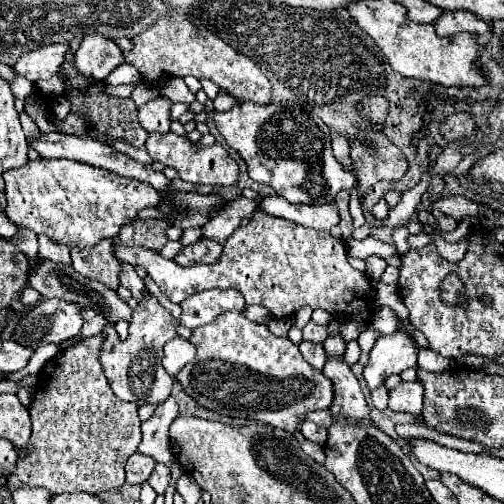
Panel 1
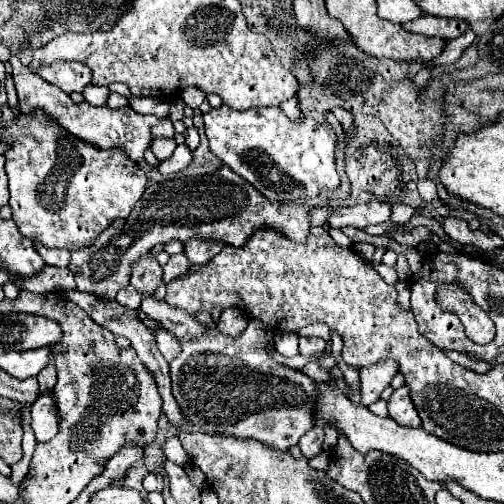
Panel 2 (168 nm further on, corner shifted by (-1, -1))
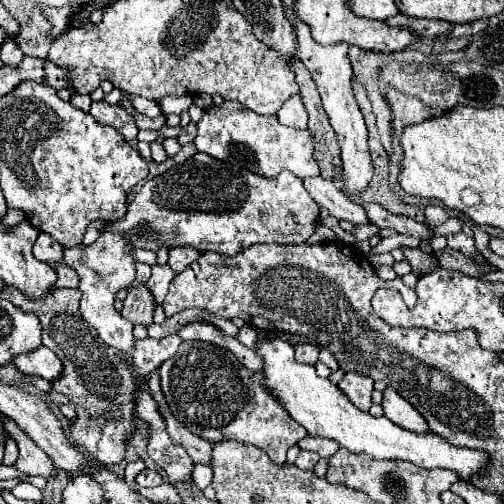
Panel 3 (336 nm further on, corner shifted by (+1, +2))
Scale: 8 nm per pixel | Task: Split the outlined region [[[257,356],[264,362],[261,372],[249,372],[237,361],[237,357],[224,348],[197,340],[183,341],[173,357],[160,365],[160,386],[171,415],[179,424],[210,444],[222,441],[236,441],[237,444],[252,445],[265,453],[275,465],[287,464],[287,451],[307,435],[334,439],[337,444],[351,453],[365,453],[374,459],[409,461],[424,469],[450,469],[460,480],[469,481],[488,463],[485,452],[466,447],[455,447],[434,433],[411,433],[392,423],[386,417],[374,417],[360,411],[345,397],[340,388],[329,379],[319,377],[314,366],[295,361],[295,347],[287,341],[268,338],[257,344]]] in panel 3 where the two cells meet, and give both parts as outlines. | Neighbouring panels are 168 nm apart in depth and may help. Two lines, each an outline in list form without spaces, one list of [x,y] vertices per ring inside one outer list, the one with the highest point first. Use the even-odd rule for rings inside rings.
[[[268,338],[257,344],[257,356],[264,362],[263,387],[276,398],[292,420],[304,427],[307,435],[334,439],[351,453],[365,453],[374,459],[409,461],[424,469],[450,469],[460,480],[469,481],[488,463],[485,452],[466,447],[455,447],[434,433],[411,433],[386,417],[374,417],[360,411],[329,379],[319,377],[314,366],[295,361],[295,347],[287,341]]]
[[[197,340],[183,341],[173,357],[160,365],[160,386],[171,415],[179,424],[210,444],[236,441],[237,444],[252,445],[265,453],[275,465],[287,464],[287,451],[298,441],[307,437],[304,427],[289,417],[276,398],[263,387],[264,373],[249,372],[237,361],[237,357],[224,348]]]

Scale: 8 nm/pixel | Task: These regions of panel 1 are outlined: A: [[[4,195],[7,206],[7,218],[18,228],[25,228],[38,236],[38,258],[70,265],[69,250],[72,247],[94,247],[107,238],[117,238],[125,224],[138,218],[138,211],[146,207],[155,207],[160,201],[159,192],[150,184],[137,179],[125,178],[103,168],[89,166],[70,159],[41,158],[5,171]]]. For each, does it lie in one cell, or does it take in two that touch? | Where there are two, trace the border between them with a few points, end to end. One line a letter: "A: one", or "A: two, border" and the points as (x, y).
A: two, border (38, 236), (42, 233), (46, 234), (54, 241), (63, 243), (69, 248)

